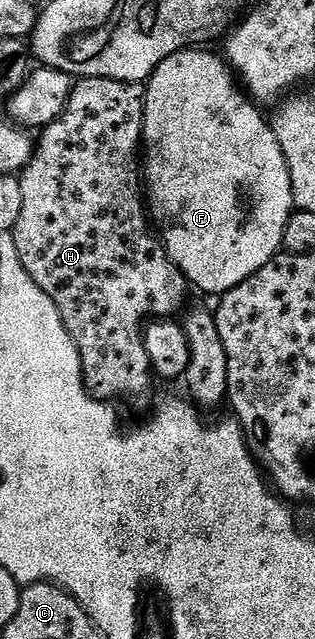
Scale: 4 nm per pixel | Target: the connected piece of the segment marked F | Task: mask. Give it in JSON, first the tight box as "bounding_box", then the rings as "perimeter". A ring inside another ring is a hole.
{"bounding_box":[142,48,296,296],"perimeter":[[[206,48],[177,50],[168,60],[155,68],[145,83],[146,103],[142,121],[142,145],[144,151],[144,198],[148,203],[148,214],[153,225],[162,229],[160,241],[166,248],[166,255],[186,277],[187,283],[206,294],[221,296],[236,288],[244,280],[251,278],[264,264],[268,264],[283,249],[286,240],[286,225],[296,207],[292,196],[292,176],[288,172],[288,160],[284,160],[284,148],[276,140],[276,132],[261,109],[248,97],[245,89],[236,81],[236,75],[221,57],[218,58]]]}

